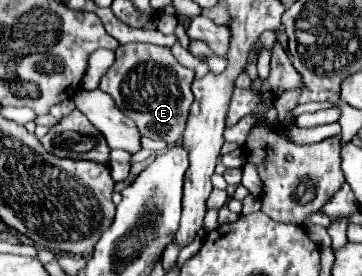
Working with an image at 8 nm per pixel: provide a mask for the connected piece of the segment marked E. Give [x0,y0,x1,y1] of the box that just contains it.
[99,44,195,146]

